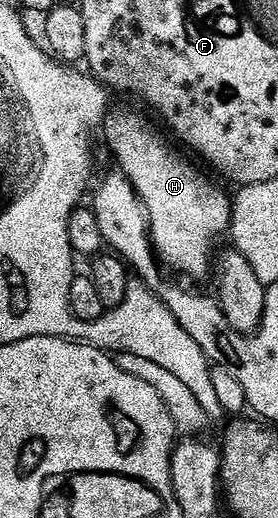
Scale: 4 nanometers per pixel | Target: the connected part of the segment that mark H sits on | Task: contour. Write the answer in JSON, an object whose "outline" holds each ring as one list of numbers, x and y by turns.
{"outline":[[118,110,107,113,104,119,106,142,110,145,110,154,118,158,117,169,134,186,139,201,150,221,150,241,163,267,175,270,178,274,187,274,190,278,202,278,211,273,219,249,218,237,225,235,230,228,232,198,225,194,214,182,209,182,190,162,185,162,156,131,150,127,149,117,141,118,130,110]]}

